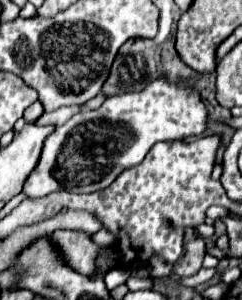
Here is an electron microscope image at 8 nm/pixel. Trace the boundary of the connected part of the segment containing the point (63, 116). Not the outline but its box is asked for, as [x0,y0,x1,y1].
[35,105,81,127]

